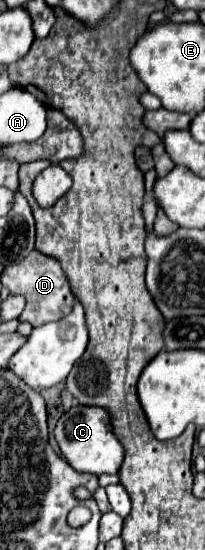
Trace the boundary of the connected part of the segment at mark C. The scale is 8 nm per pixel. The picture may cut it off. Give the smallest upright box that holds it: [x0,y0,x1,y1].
[54,405,124,475]

